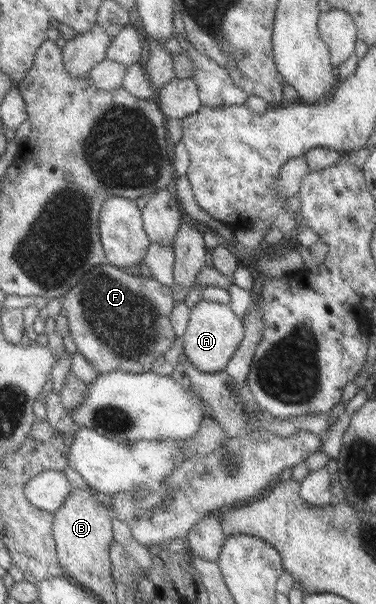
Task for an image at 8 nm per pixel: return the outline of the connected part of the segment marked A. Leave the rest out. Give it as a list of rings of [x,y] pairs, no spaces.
[[[199,301],[190,309],[185,333],[180,337],[182,354],[198,372],[212,374],[221,371],[241,342],[242,319],[238,319],[227,304]]]

